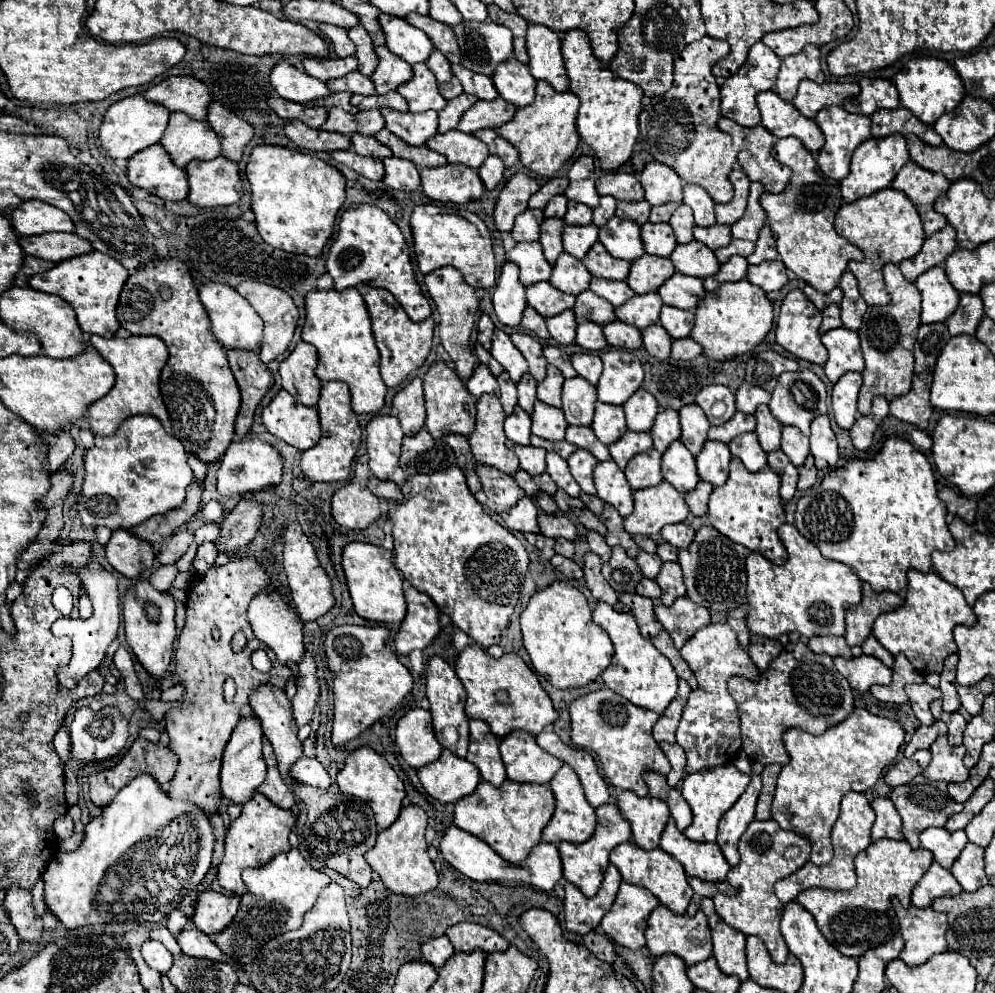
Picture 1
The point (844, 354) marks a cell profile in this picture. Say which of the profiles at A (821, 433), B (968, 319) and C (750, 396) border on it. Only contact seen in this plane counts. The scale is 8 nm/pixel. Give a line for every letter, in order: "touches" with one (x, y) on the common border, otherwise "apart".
A: apart
B: apart
C: apart

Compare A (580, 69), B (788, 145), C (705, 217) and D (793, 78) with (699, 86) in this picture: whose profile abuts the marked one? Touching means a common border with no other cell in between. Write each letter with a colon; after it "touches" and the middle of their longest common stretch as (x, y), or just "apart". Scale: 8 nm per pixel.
A: touches (638, 118)
B: apart
C: touches (703, 188)
D: apart

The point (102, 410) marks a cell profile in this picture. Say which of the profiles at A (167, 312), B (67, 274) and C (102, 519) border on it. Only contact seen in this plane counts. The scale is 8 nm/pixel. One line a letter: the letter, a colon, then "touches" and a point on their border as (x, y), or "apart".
A: touches (160, 339)
B: touches (102, 336)
C: touches (135, 415)

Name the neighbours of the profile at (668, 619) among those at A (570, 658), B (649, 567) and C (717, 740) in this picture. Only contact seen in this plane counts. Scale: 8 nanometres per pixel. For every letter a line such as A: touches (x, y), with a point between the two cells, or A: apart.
A: apart
B: apart
C: touches (695, 633)

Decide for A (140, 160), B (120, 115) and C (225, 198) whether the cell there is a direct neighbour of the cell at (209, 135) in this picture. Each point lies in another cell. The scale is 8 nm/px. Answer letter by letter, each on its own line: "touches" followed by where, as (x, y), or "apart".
A: touches (170, 156)
B: touches (166, 128)
C: touches (202, 160)

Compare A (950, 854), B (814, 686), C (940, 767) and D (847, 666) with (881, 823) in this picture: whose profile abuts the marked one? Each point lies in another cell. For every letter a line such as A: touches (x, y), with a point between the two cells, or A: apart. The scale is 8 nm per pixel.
A: apart
B: apart
C: apart
D: apart

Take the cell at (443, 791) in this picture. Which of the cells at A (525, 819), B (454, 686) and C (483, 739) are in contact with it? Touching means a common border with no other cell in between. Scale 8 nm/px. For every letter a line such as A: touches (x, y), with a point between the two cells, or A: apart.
A: touches (469, 793)
B: touches (454, 753)
C: touches (476, 767)

